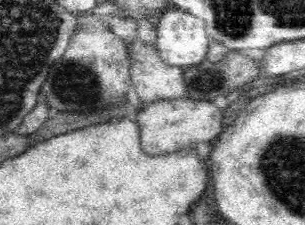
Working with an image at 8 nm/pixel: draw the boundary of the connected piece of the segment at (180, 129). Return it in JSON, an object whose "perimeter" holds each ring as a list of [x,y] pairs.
{"perimeter":[[[173,99],[173,101],[144,104],[137,110],[135,117],[139,126],[139,142],[143,152],[158,156],[182,150],[187,146],[206,147],[221,133],[221,112],[221,109],[209,101]]]}

